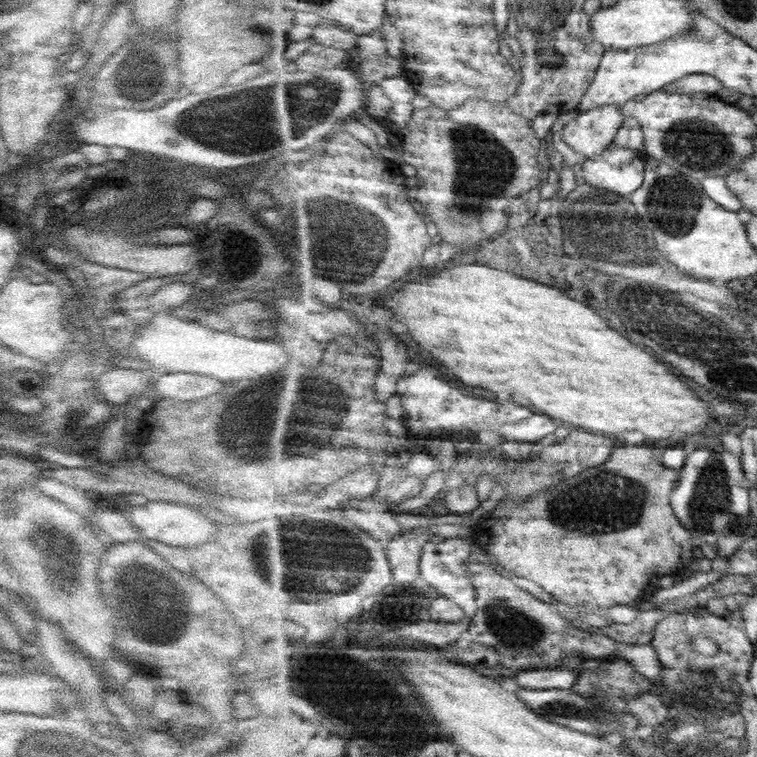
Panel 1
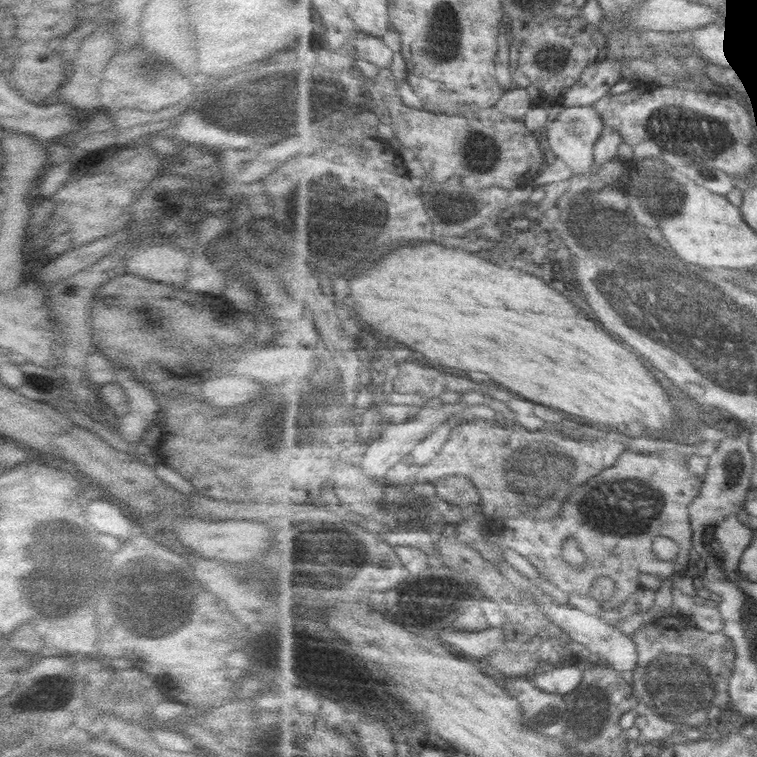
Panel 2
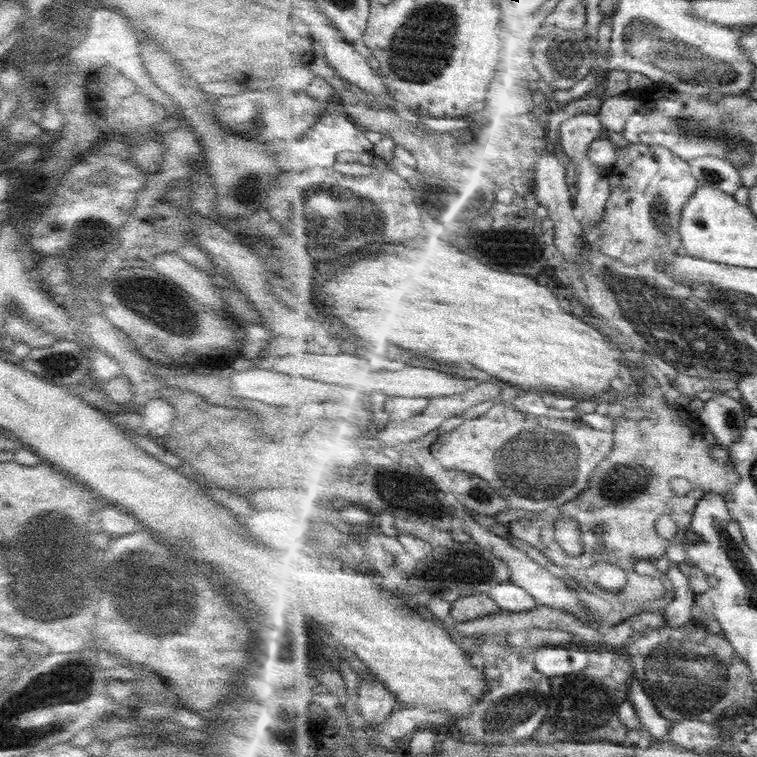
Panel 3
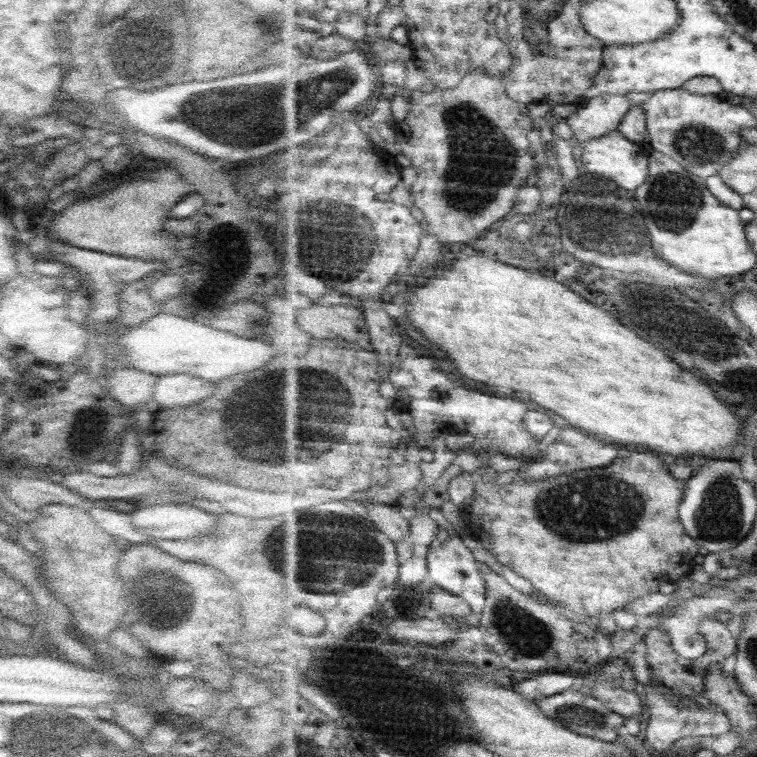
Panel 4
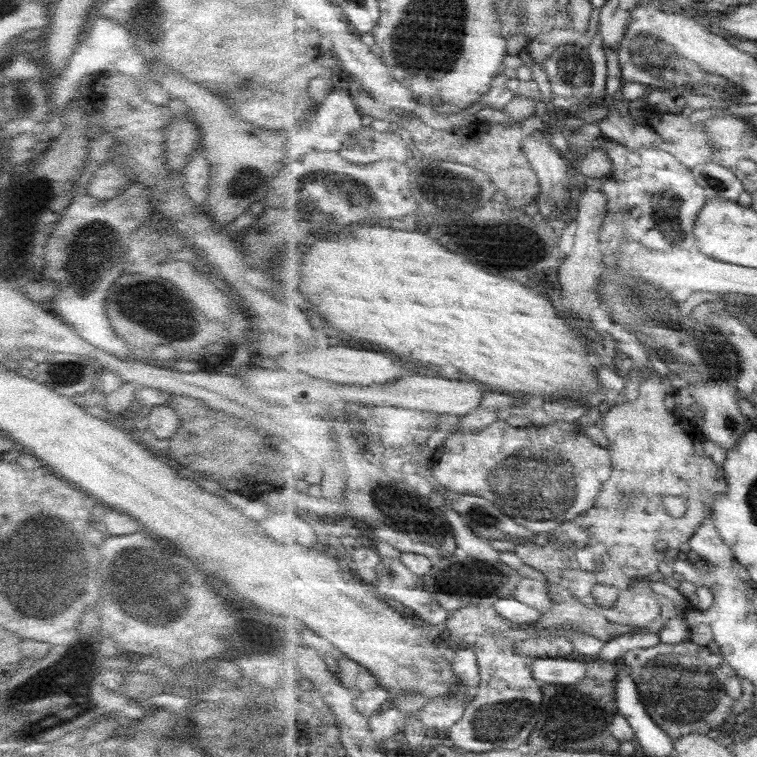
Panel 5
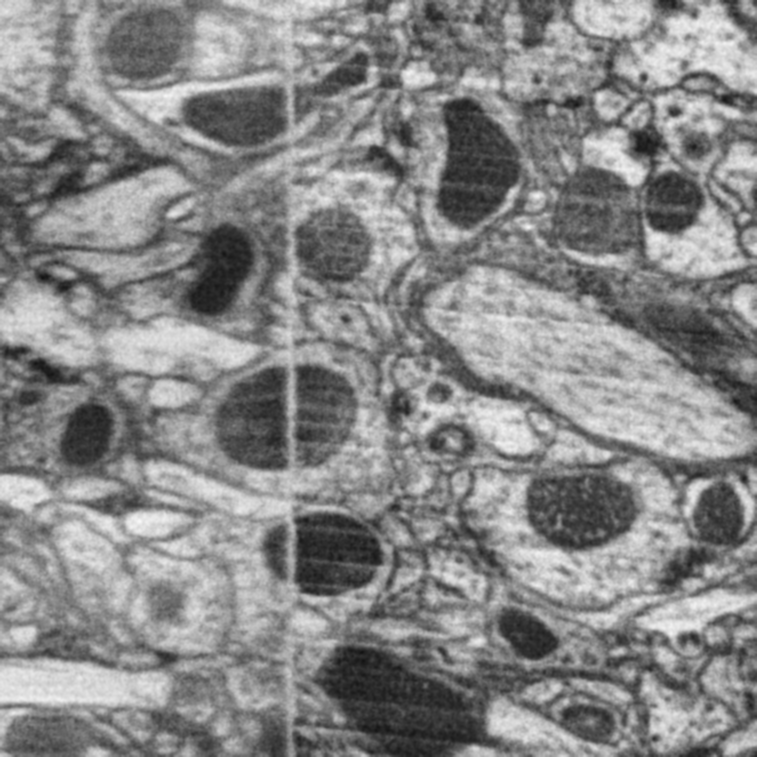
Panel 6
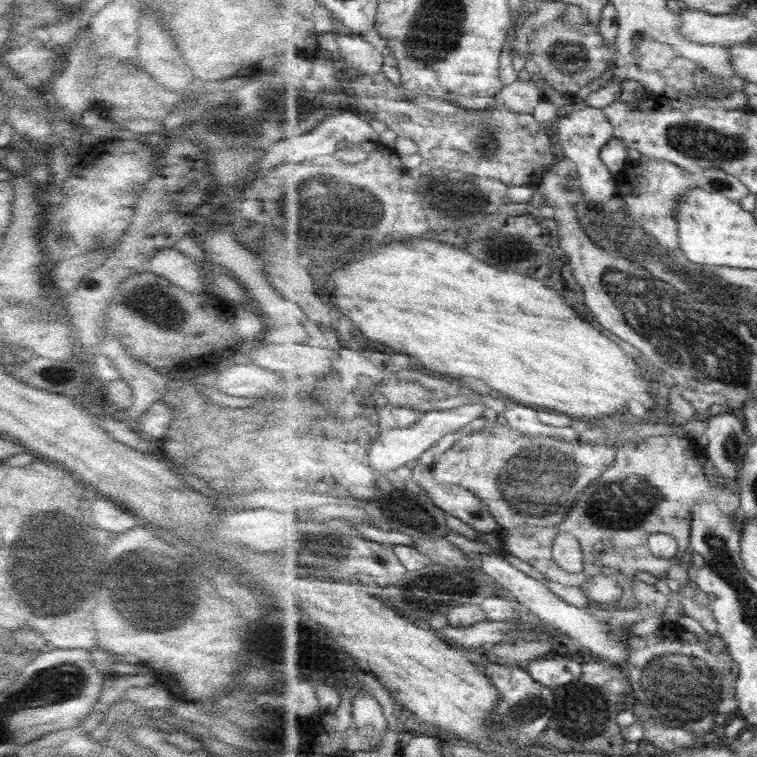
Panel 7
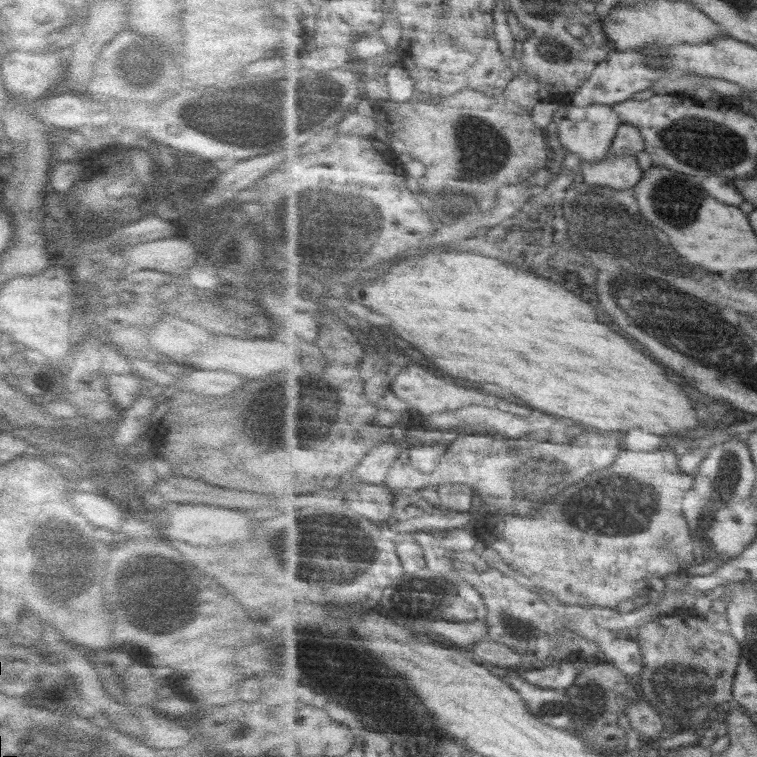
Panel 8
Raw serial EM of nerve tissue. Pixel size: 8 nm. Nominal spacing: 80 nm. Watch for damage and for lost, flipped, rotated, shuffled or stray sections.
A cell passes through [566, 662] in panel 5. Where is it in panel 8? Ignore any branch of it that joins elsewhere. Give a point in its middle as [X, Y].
[560, 678]

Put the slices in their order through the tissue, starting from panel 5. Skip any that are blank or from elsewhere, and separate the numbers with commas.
5, 3, 7, 2, 8, 1, 4, 6

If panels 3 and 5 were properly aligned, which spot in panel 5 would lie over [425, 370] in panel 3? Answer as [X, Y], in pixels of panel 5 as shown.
[418, 380]

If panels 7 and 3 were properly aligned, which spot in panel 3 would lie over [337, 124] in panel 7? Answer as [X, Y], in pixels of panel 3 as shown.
[335, 134]

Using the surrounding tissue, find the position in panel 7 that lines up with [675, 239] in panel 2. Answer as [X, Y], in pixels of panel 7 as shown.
[683, 242]

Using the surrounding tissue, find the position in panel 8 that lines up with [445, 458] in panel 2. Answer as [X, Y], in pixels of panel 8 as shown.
[445, 467]

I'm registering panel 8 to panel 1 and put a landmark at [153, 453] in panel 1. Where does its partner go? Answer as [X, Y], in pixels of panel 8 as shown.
[169, 455]

